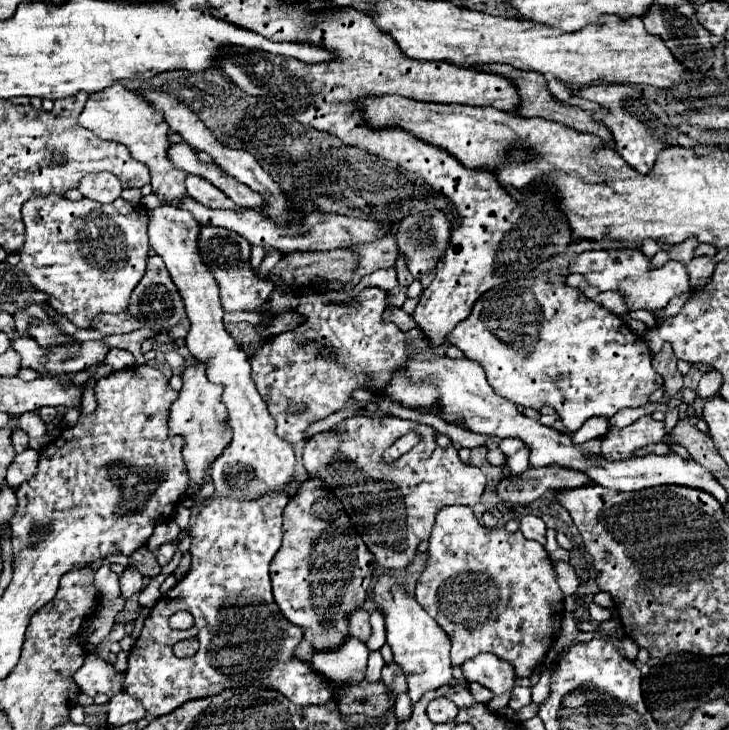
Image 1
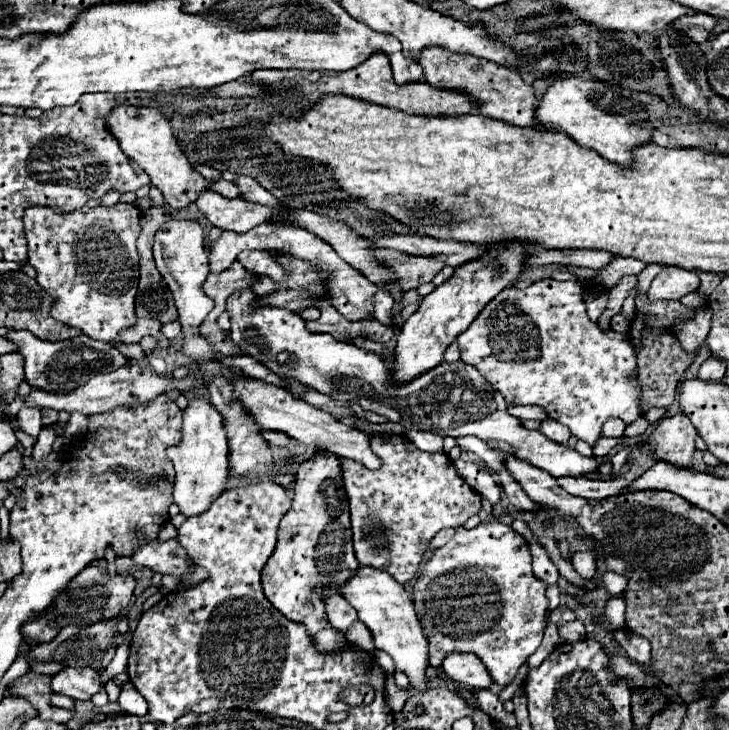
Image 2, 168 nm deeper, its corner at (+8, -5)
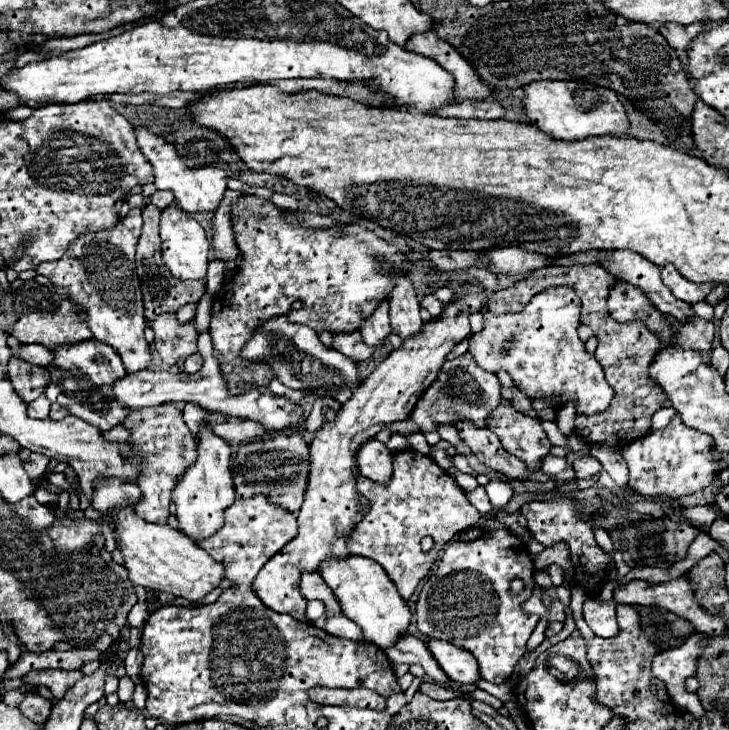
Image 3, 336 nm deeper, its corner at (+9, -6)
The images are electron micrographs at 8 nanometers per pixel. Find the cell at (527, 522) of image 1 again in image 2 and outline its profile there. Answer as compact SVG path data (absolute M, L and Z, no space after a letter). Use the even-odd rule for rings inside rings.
M535 538L529 540L529 550L533 556L533 574L537 574L537 578L543 578L547 584L555 584L559 578L559 572L557 572L557 566L551 562L547 550Z

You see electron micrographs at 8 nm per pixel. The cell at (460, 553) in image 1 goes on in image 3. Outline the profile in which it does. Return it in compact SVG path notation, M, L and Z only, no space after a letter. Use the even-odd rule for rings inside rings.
M506 529L486 531L476 541L452 541L446 547L436 573L422 587L422 593L416 603L414 619L418 629L426 637L446 639L470 651L480 665L482 679L492 683L504 683L512 675L518 659L524 655L526 643L540 621L540 615L530 615L522 611L522 603L532 595L532 587L534 587L534 565L522 539L518 539ZM514 579L524 581L524 589L520 593L510 591L510 583Z

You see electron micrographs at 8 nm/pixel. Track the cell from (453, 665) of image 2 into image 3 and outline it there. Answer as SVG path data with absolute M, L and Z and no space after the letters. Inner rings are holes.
M430 639L426 647L430 649L432 657L438 661L438 665L442 667L450 681L458 685L474 685L480 679L476 659L472 659L472 655L468 655L468 651L464 651L462 647L436 639Z

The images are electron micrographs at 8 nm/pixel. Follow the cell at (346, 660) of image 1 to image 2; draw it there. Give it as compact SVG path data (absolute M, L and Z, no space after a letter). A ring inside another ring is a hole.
M329 628L329 630L321 630L317 636L315 636L315 648L323 654L333 654L333 652L339 652L343 650L345 646L349 646L349 642L343 638L341 632Z

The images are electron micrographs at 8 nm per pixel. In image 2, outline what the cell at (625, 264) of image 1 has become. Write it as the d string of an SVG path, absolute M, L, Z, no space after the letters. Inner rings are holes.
M665 266L651 282L651 288L647 290L647 298L649 302L679 300L681 296L697 290L697 286L699 286L699 276L693 270Z

